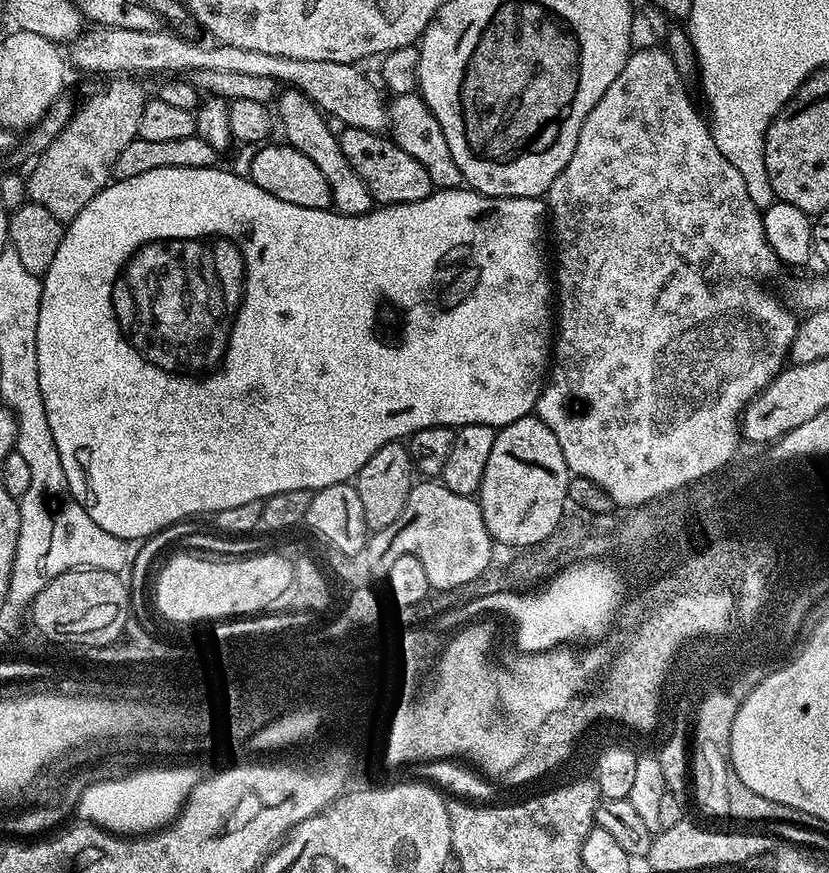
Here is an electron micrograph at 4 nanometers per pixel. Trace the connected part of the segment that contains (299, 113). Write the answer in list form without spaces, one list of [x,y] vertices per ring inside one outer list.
[[[289,87],[279,93],[278,99],[274,104],[275,111],[278,113],[278,124],[284,127],[283,139],[293,148],[297,148],[318,170],[322,170],[326,182],[330,186],[332,195],[332,208],[344,216],[361,216],[372,211],[374,201],[366,182],[358,178],[354,166],[346,162],[346,154],[342,154],[339,135],[330,132],[327,126],[325,113],[316,107],[314,101],[309,96],[302,94],[297,88]]]

